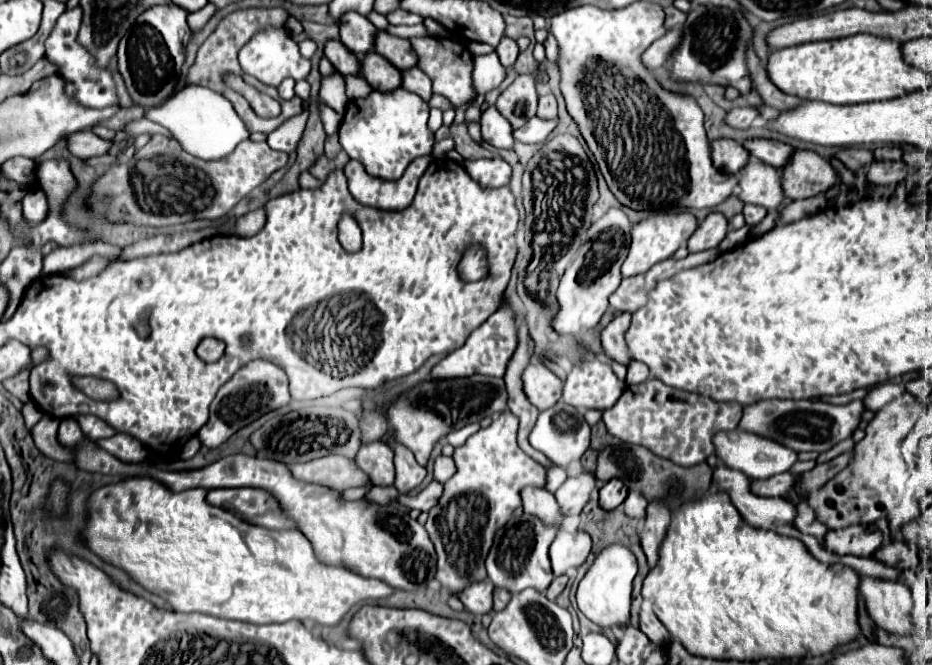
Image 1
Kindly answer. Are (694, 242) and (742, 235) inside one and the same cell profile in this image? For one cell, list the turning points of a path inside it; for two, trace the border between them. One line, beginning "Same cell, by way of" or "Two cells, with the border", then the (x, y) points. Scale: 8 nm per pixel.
Two cells, with the border (719, 248), (719, 245), (725, 240), (728, 230), (731, 229)

